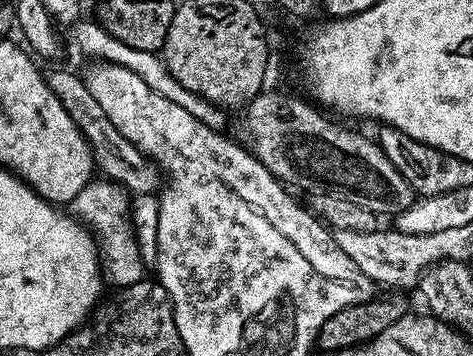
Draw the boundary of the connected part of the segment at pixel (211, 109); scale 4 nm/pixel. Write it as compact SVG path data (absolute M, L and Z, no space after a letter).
M79 19L71 25L65 26L62 31L62 45L65 56L74 57L80 55L86 57L96 54L97 58L105 62L118 64L120 67L128 68L131 72L138 74L146 85L153 89L159 96L166 97L167 100L180 105L182 109L186 109L186 113L190 113L193 117L198 117L198 121L202 121L202 125L206 125L210 129L223 132L225 112L216 104L211 103L208 99L203 99L201 95L194 93L192 90L186 89L179 81L173 78L172 74L165 66L163 58L152 51L136 50L132 46L126 46L124 42L118 41L107 30L103 24L99 22L86 21Z

